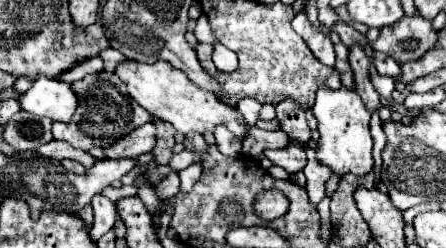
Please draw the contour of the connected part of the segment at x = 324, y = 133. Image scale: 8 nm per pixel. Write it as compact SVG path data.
M319 88L315 96L315 106L313 114L317 118L317 130L319 130L319 140L317 140L317 160L327 166L331 172L337 176L345 174L355 174L355 176L365 176L373 170L373 138L369 134L369 120L371 112L363 108L363 102L359 100L359 94L355 90L339 88L339 90L329 90L329 88Z

